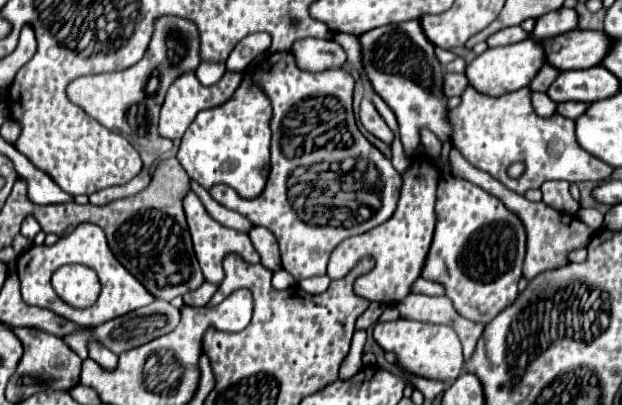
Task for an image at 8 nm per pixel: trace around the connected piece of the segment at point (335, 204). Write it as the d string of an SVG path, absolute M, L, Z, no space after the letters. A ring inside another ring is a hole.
M282 51L282 53L268 53L264 57L264 61L256 67L254 71L254 81L256 85L266 93L266 97L270 99L270 105L272 105L272 119L270 119L270 129L272 129L272 169L270 169L270 177L268 177L268 183L266 183L266 189L262 191L260 197L256 199L240 199L236 197L236 191L232 191L232 187L228 185L214 185L210 189L210 195L222 203L224 207L232 209L232 211L238 211L240 215L248 217L254 225L262 225L266 229L270 229L278 243L280 243L280 255L282 255L282 267L294 277L294 281L302 281L302 279L308 279L308 277L314 277L314 275L324 275L326 271L326 265L328 265L328 253L332 253L340 241L348 239L348 237L354 237L354 235L360 235L360 233L366 233L382 223L386 223L394 211L396 211L396 205L398 205L398 197L400 197L400 189L402 189L402 177L400 173L392 167L390 159L386 159L374 145L370 145L370 141L358 131L356 127L356 121L354 121L354 113L352 113L352 91L354 91L354 79L344 71L322 71L322 73L306 73L302 69L296 67L294 63L294 55L288 53L288 51Z

